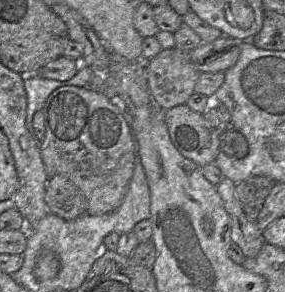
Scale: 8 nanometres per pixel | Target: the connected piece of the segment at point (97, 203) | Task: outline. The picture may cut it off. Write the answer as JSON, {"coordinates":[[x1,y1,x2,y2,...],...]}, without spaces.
{"coordinates":[[64,86,53,91,42,111,45,136,40,141,40,153,48,177,62,175,73,182,87,200,87,214,96,216,116,210,128,191,137,158,136,142,125,114,111,103,105,93,78,86]]}

